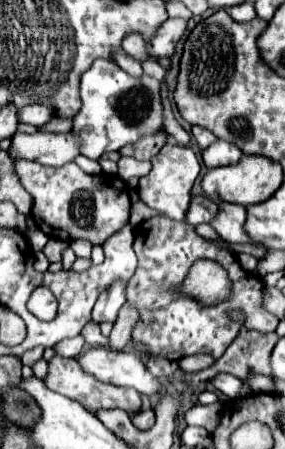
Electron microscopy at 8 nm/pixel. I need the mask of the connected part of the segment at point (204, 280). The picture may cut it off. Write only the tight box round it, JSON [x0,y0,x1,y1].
[177,260,233,306]

